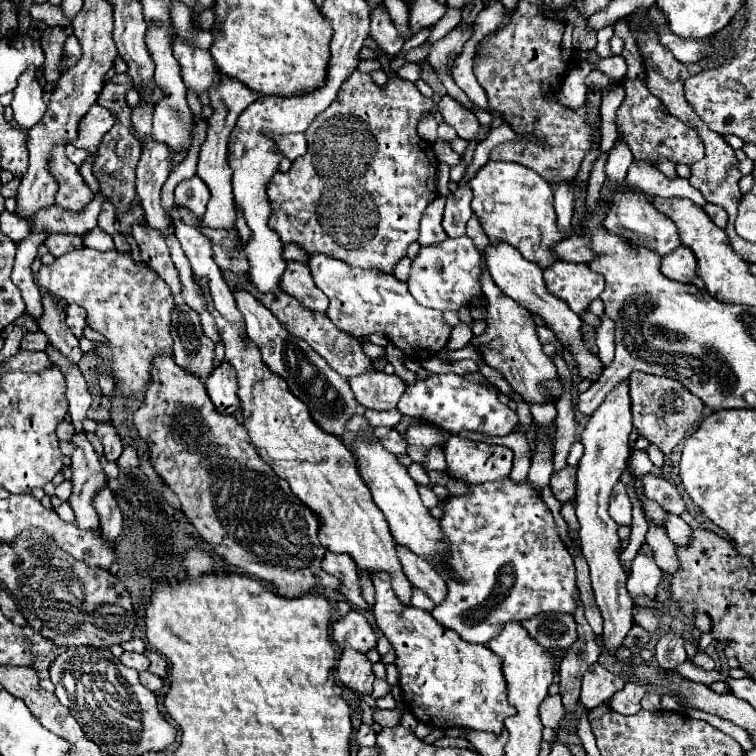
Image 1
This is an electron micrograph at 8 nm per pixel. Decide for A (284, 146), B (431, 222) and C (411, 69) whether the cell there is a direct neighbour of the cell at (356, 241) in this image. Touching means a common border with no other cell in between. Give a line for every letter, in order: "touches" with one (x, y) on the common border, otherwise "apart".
A: touches (305, 150)
B: touches (422, 215)
C: touches (404, 78)

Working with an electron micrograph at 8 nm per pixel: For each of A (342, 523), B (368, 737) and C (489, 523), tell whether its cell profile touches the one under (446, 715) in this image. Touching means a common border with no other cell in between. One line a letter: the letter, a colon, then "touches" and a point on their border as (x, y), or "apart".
A: touches (391, 586)
B: apart
C: touches (455, 631)

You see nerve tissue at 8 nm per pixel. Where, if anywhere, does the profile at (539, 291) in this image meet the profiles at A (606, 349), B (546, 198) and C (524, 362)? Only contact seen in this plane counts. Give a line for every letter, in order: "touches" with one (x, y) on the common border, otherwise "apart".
A: touches (600, 360)
B: touches (519, 253)
C: touches (497, 286)

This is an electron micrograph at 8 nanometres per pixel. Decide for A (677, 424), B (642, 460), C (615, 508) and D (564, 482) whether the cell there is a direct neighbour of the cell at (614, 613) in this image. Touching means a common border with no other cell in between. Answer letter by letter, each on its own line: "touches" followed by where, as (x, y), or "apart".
A: touches (631, 404)
B: touches (629, 456)
C: touches (609, 504)
D: touches (576, 482)

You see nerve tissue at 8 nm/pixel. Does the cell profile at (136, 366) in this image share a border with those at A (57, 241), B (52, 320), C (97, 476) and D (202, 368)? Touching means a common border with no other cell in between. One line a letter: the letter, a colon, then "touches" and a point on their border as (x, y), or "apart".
A: touches (68, 251)
B: touches (55, 298)
C: apart
D: touches (169, 329)

